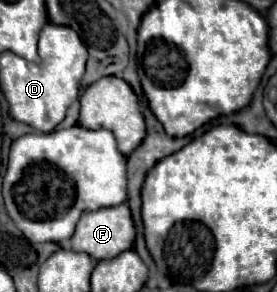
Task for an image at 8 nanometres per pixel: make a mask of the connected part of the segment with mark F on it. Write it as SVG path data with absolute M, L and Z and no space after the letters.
M119 204L111 208L99 208L95 212L83 212L81 220L77 222L75 234L71 238L71 248L89 254L95 260L103 260L129 250L133 246L133 240L135 240L135 228L133 228L129 206Z

